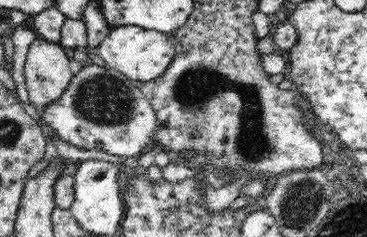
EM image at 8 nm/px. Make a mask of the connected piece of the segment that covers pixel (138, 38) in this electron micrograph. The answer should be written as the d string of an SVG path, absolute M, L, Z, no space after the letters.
M140 26L112 27L94 51L103 58L108 68L122 72L131 81L140 80L144 83L161 76L173 60L176 50L171 36L172 33L145 30Z

